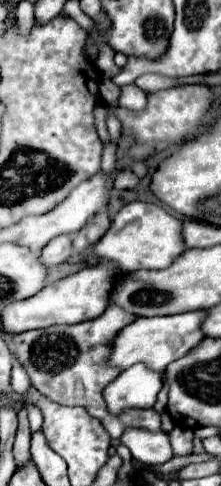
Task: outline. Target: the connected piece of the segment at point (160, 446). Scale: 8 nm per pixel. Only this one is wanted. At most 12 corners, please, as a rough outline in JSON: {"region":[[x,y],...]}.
{"region":[[128,429],[120,441],[144,465],[174,457],[164,431]]}

